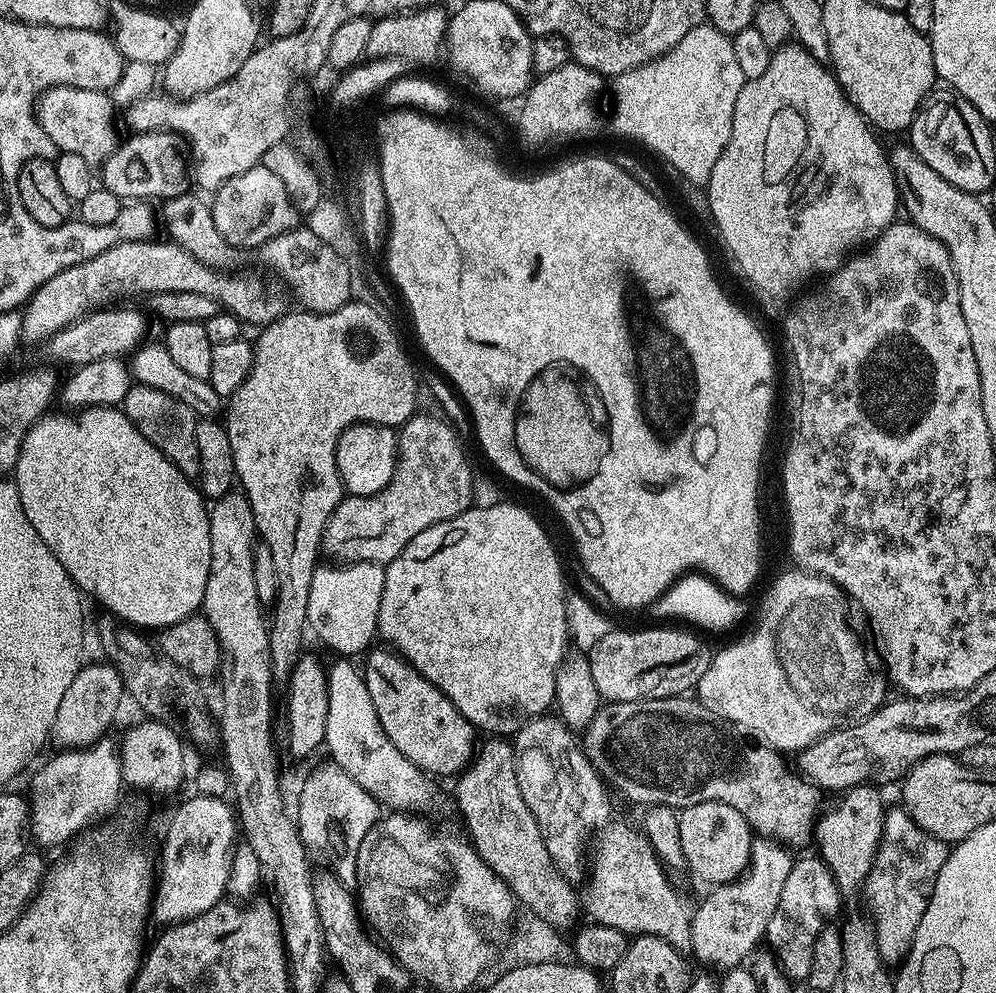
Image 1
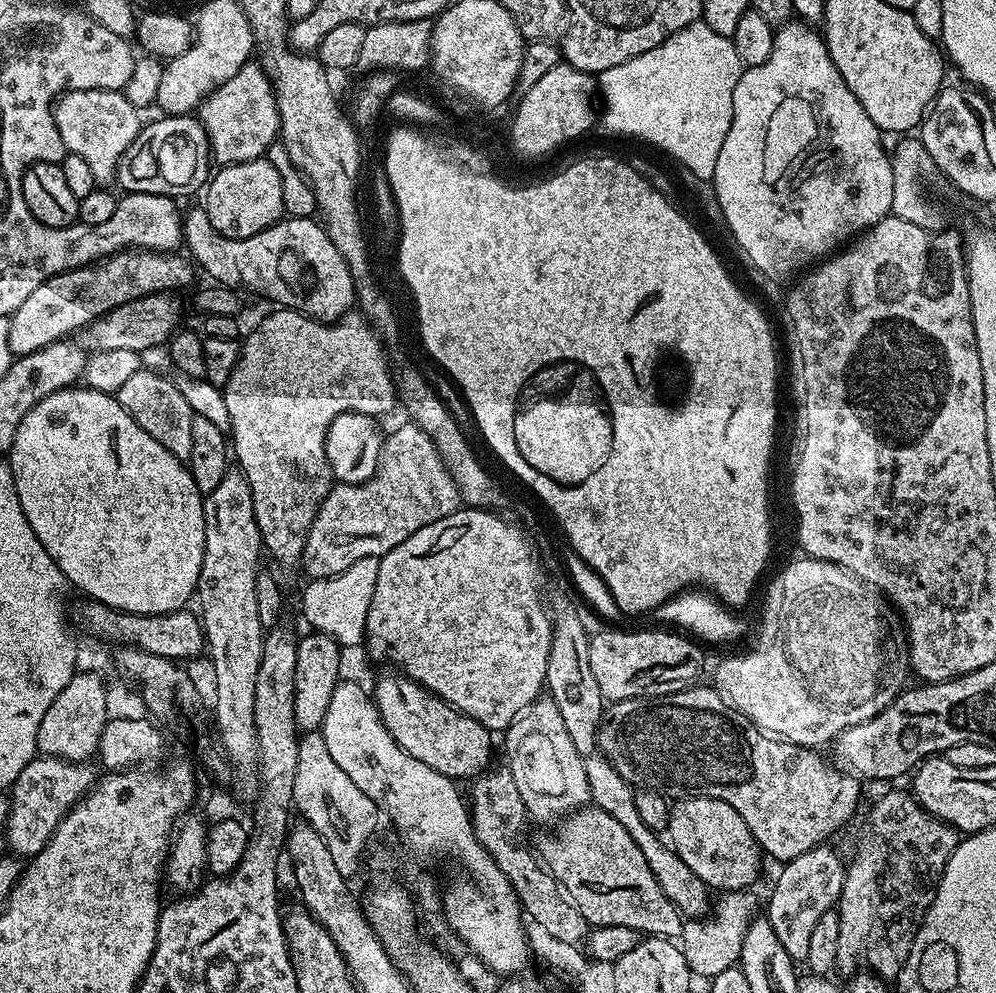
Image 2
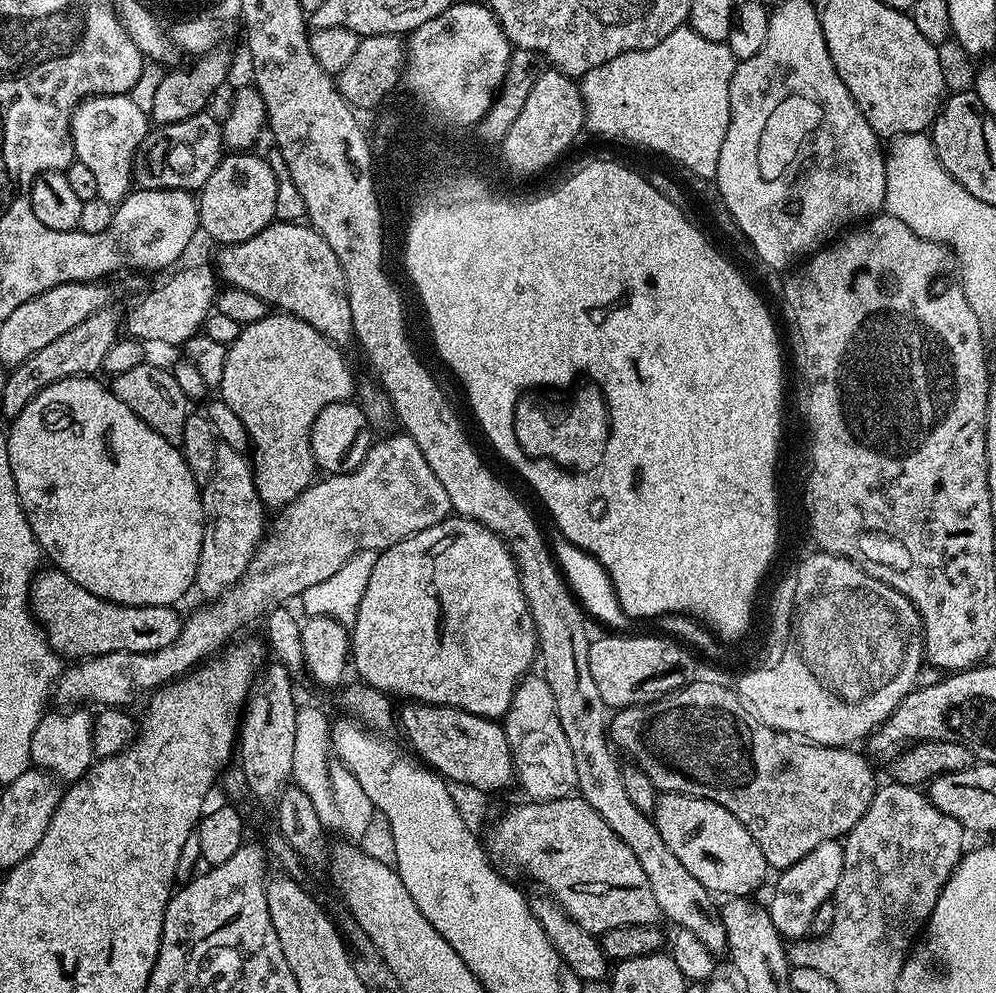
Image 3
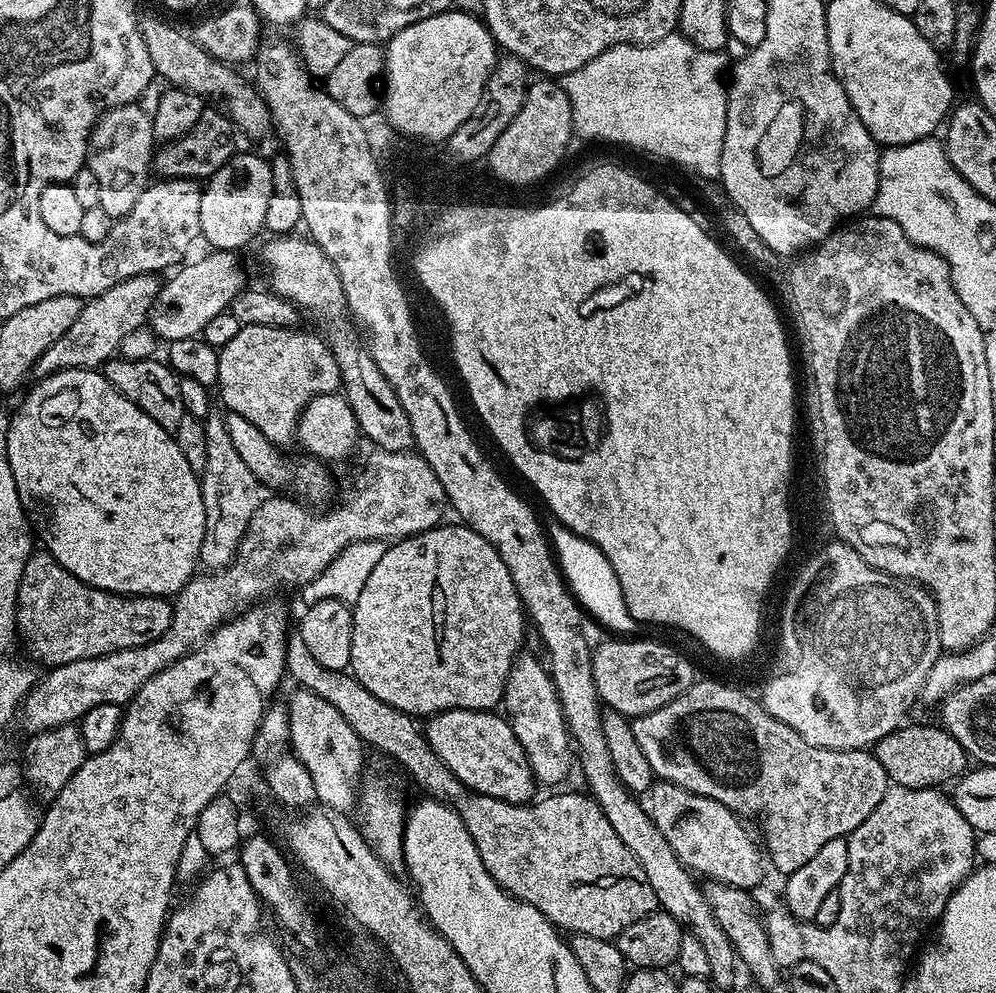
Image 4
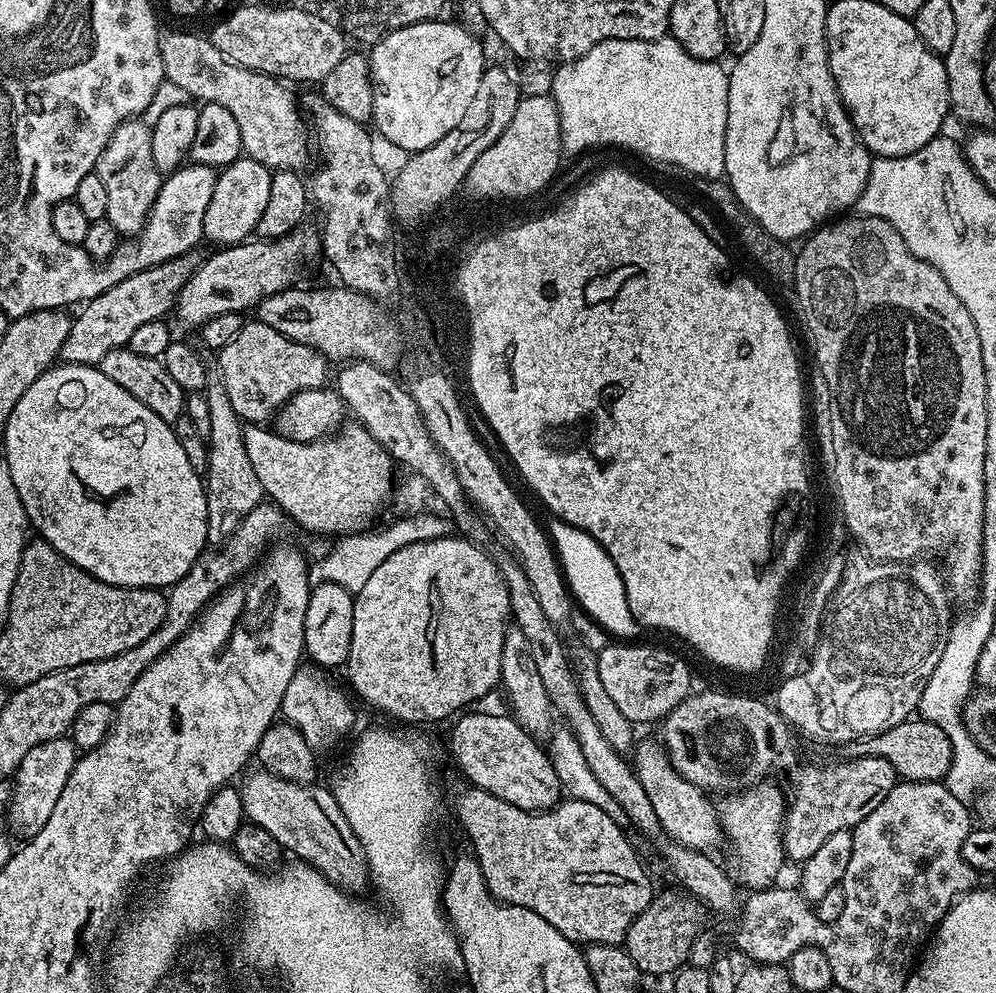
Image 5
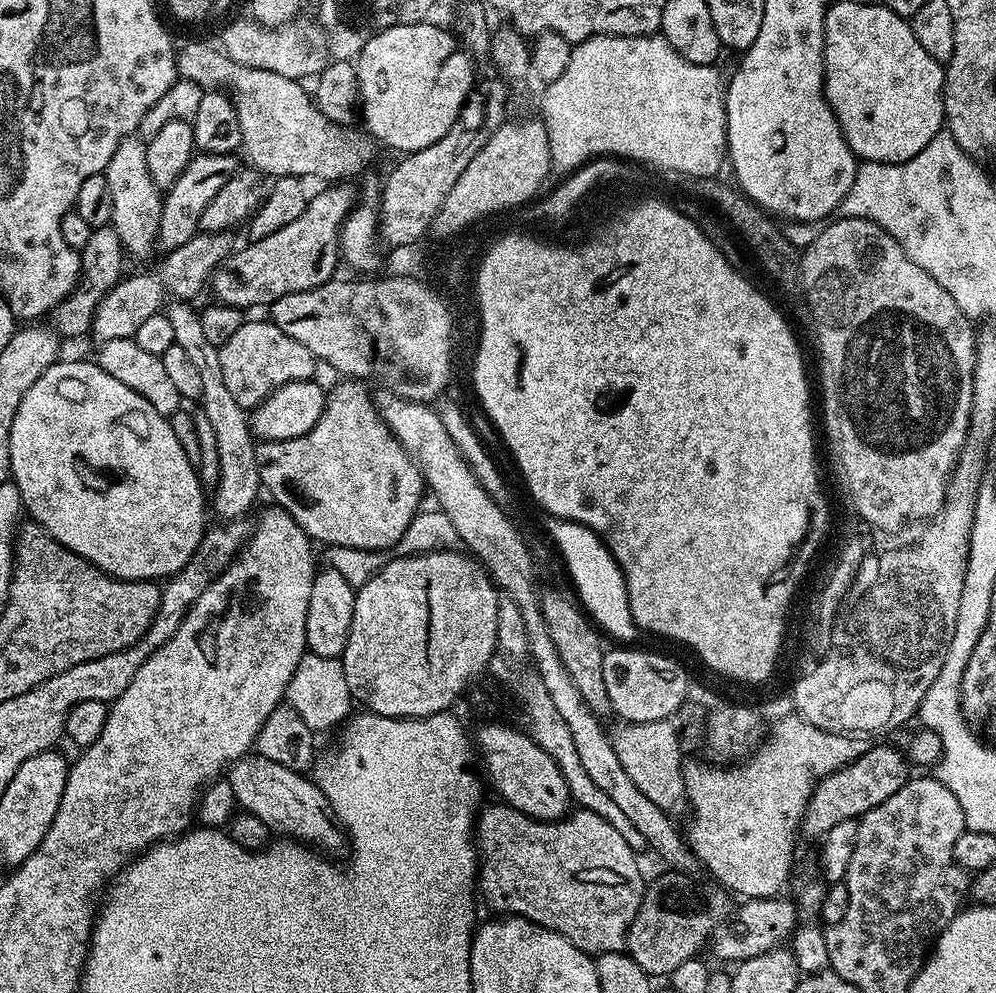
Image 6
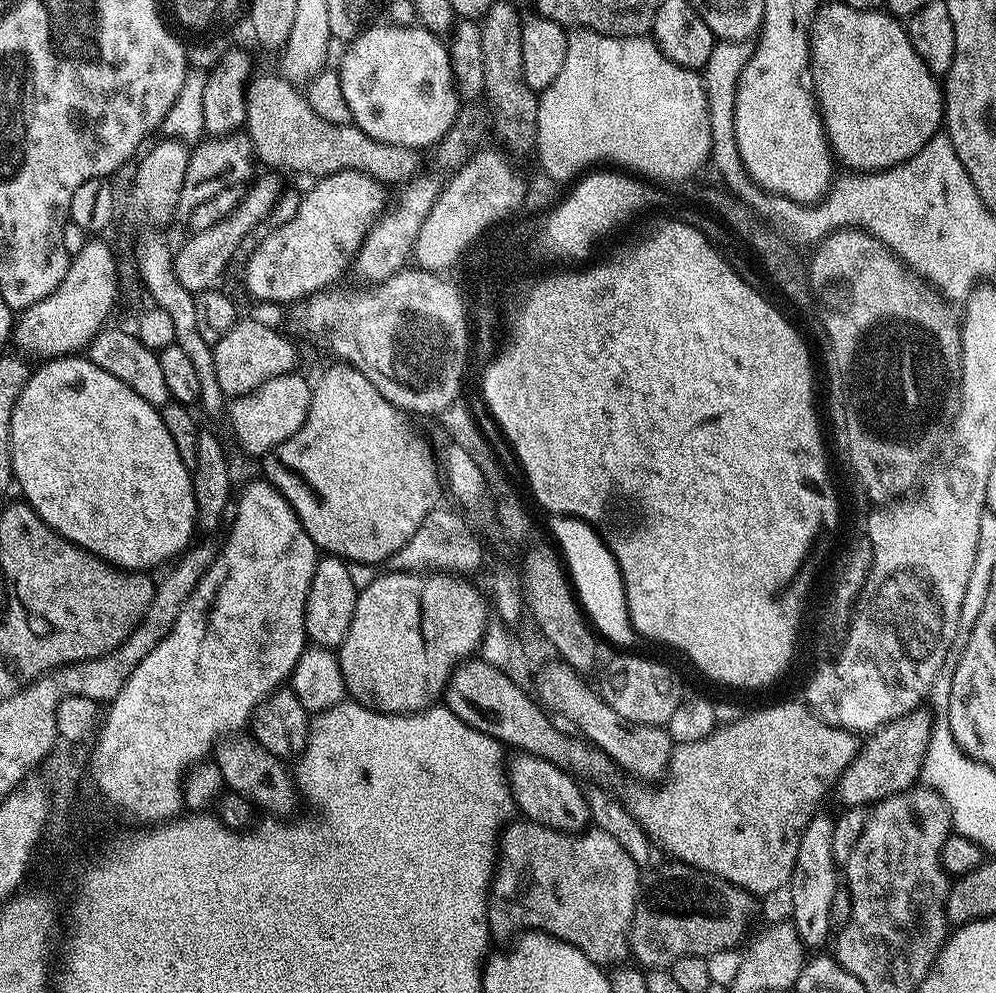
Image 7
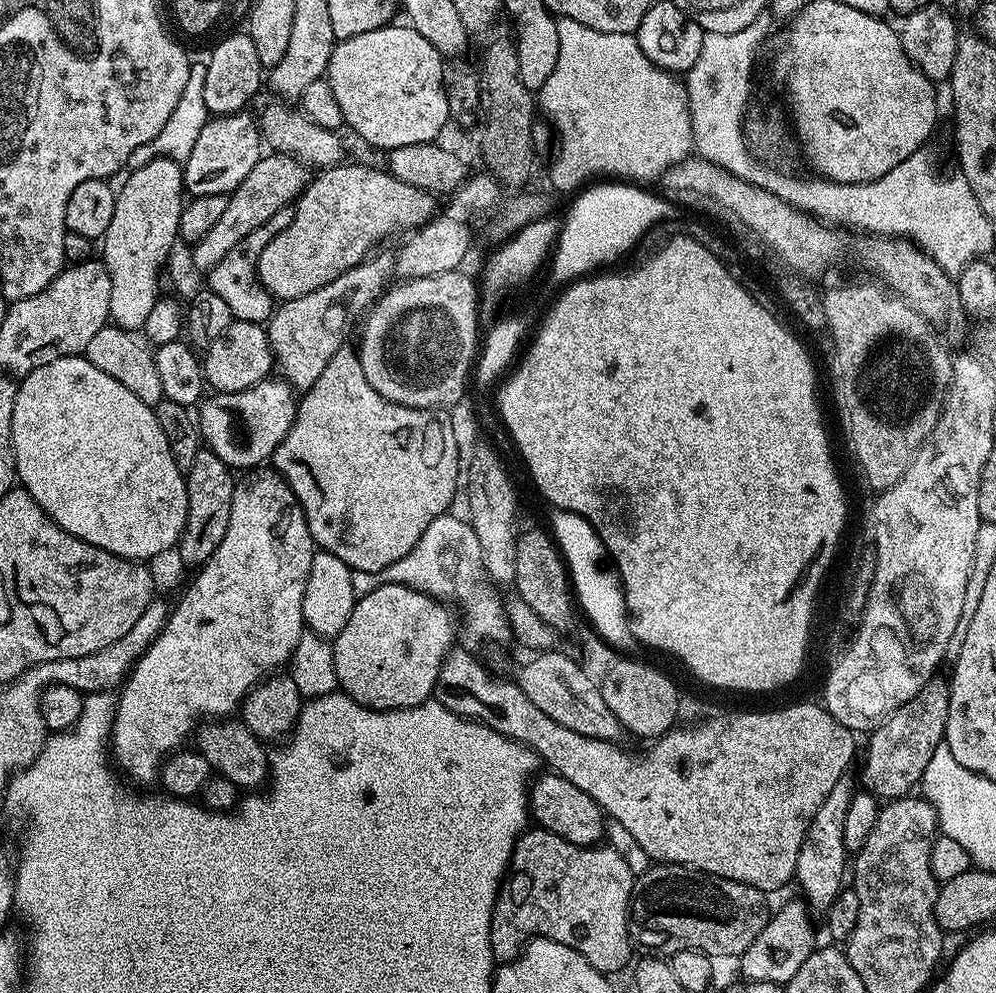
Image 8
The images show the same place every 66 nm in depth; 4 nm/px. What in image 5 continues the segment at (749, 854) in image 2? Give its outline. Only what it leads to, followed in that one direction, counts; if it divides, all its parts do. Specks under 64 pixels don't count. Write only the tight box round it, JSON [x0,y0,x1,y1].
[634,739,722,854]

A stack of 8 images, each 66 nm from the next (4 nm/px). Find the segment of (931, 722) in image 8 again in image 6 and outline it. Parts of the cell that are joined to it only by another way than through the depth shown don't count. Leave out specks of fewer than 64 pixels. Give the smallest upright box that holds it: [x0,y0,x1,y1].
[802,743,910,837]

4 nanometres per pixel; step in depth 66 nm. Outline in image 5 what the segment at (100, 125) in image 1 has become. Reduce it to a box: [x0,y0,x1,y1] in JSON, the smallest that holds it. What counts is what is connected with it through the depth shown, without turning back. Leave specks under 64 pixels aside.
[95,118,162,238]

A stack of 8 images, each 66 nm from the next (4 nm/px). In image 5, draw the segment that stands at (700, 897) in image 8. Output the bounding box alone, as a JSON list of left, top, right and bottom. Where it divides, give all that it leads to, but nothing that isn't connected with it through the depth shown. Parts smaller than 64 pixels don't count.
[622,890,705,977]

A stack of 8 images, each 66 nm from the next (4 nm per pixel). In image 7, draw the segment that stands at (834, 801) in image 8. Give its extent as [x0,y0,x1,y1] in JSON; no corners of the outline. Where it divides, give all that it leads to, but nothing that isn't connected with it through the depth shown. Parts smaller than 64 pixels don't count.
[790,815,842,950]

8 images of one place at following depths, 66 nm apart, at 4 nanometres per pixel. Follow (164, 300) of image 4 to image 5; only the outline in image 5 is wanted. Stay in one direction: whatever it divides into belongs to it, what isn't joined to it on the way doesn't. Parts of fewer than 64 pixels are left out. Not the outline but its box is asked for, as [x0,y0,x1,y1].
[174,226,322,326]

